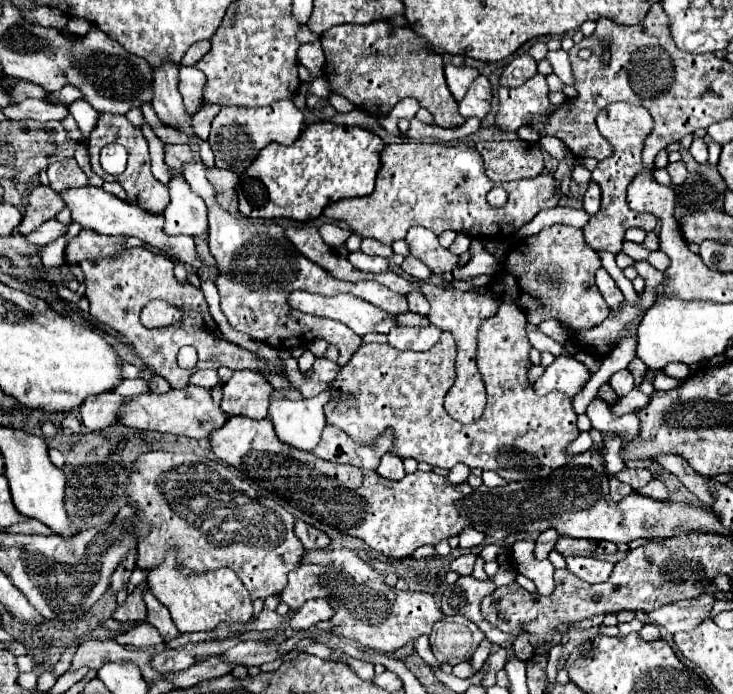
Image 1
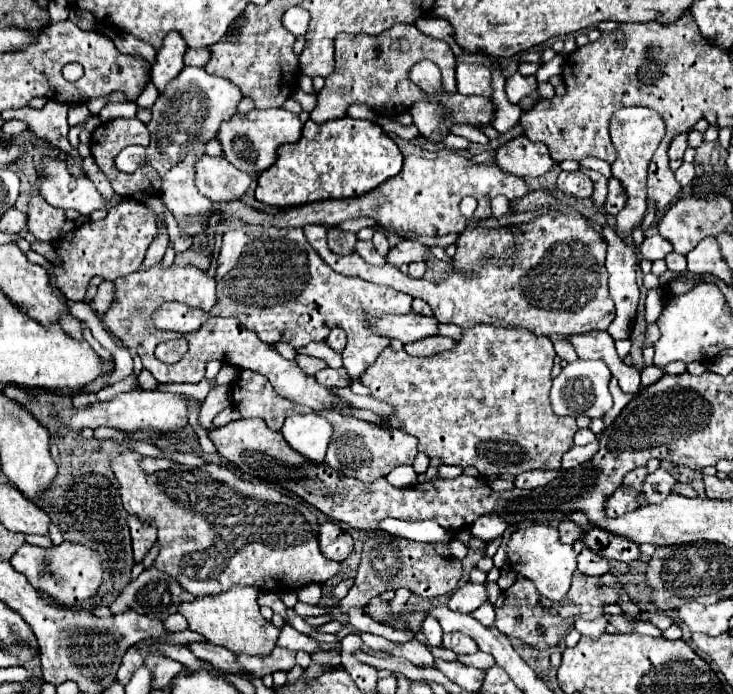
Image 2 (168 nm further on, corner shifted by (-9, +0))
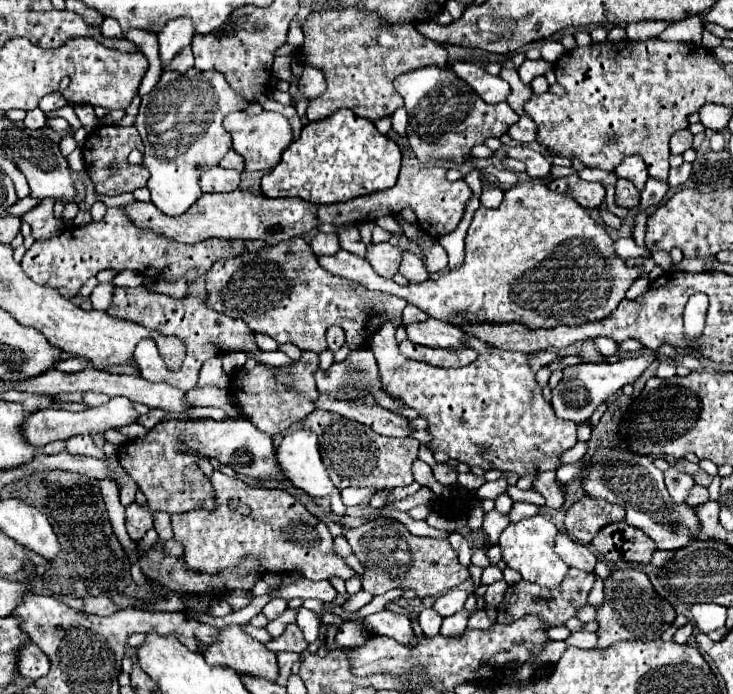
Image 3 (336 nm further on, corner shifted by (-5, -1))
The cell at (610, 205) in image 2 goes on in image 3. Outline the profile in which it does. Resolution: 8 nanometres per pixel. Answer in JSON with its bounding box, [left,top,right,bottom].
[615,179,639,209]

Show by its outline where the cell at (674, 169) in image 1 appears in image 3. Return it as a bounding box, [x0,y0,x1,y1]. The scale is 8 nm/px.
[667,163,691,187]

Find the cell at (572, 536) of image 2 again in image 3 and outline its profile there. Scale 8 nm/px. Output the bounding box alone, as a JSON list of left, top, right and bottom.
[565,495,625,543]

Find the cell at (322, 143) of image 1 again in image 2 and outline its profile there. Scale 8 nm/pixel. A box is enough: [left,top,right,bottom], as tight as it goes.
[255,116,403,208]

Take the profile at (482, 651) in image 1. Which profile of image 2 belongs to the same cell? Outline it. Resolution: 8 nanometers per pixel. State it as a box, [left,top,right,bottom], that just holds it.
[471,602,495,626]

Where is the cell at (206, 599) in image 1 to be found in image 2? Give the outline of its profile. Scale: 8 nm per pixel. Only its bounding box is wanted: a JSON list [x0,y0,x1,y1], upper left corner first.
[179,586,279,654]

